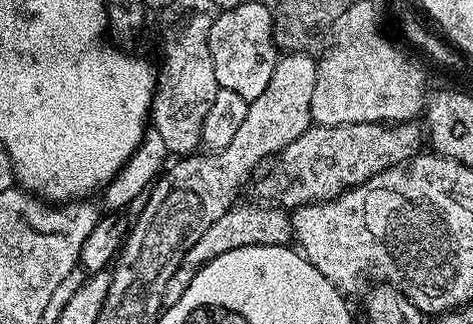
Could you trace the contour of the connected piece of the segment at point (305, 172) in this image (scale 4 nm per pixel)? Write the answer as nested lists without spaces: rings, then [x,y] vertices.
[[[419,121],[397,122],[385,124],[382,122],[367,122],[366,124],[342,124],[341,126],[309,126],[298,140],[290,140],[284,150],[278,151],[268,159],[262,173],[255,179],[256,194],[261,203],[275,204],[281,208],[295,208],[313,202],[328,202],[340,194],[346,193],[351,186],[362,184],[378,172],[386,172],[395,166],[403,166],[411,158],[421,153],[425,145],[426,134]]]

